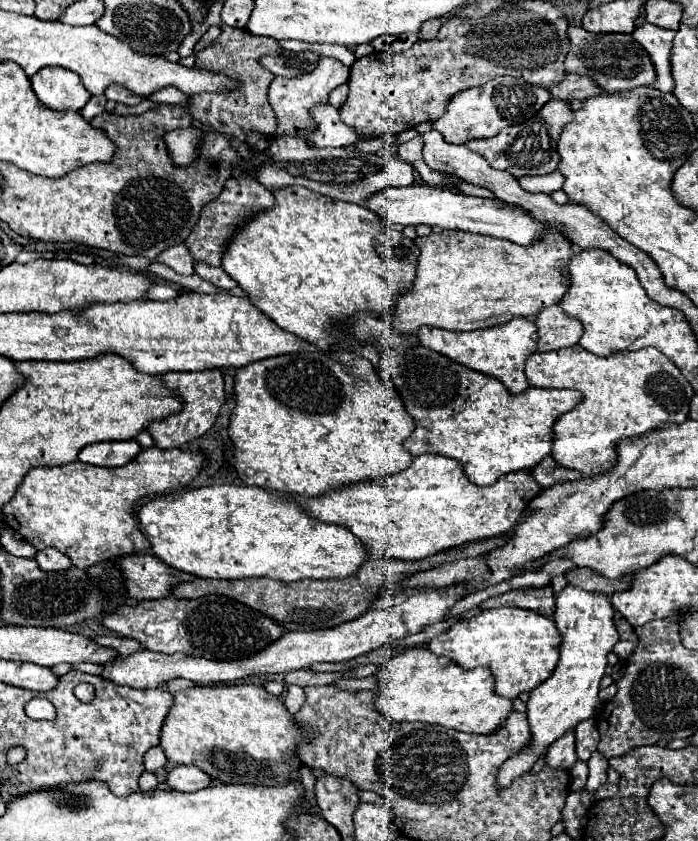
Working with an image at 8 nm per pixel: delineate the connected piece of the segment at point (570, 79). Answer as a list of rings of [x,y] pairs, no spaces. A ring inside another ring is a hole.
[[[567,74],[563,82],[551,86],[549,90],[551,90],[553,98],[569,100],[573,110],[579,110],[583,106],[583,102],[591,96],[607,94],[599,86],[595,86],[595,82],[591,82],[587,76],[579,76],[579,74]]]

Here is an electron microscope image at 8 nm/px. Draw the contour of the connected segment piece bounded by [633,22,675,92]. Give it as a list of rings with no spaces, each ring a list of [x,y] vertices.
[[[645,22],[643,26],[635,28],[633,38],[647,50],[655,72],[657,72],[657,80],[651,84],[651,88],[661,90],[661,92],[673,92],[675,82],[671,78],[671,46],[673,46],[673,38],[675,38],[675,30],[665,30],[659,28],[655,24]]]

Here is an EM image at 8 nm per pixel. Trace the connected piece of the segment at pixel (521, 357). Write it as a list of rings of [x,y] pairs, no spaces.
[[[515,318],[515,322],[507,322],[507,326],[493,326],[491,330],[471,330],[471,332],[453,332],[433,326],[423,326],[417,332],[421,344],[431,348],[475,372],[483,372],[501,380],[511,392],[523,392],[529,388],[525,378],[525,362],[537,350],[537,326],[527,318]]]

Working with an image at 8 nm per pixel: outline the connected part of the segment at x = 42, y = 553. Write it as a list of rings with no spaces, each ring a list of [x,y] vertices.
[[[43,548],[43,550],[39,550],[39,552],[37,552],[37,556],[35,556],[35,560],[37,560],[39,568],[41,568],[41,570],[45,570],[45,572],[67,570],[67,568],[71,568],[71,566],[73,566],[73,564],[71,564],[71,560],[69,560],[63,552],[53,550],[53,548]]]

